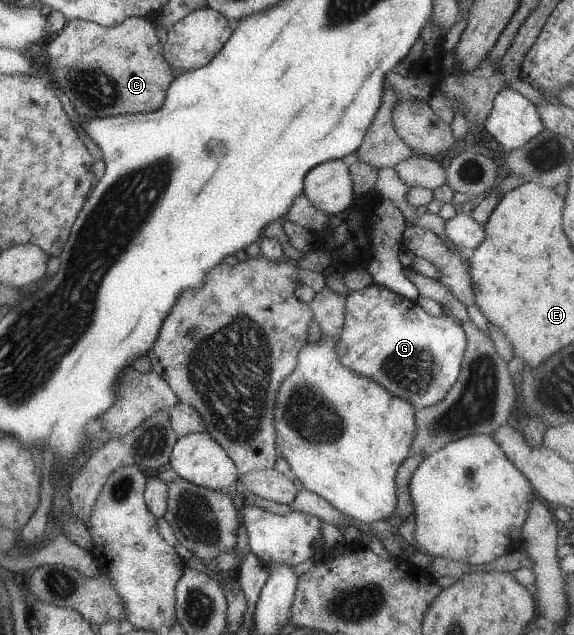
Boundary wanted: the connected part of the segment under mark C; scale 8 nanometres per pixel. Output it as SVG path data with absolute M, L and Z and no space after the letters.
M151 17L128 18L114 27L73 19L44 45L48 51L48 71L53 75L57 87L69 97L82 120L156 111L162 107L168 86L177 74L163 57L163 47Z

